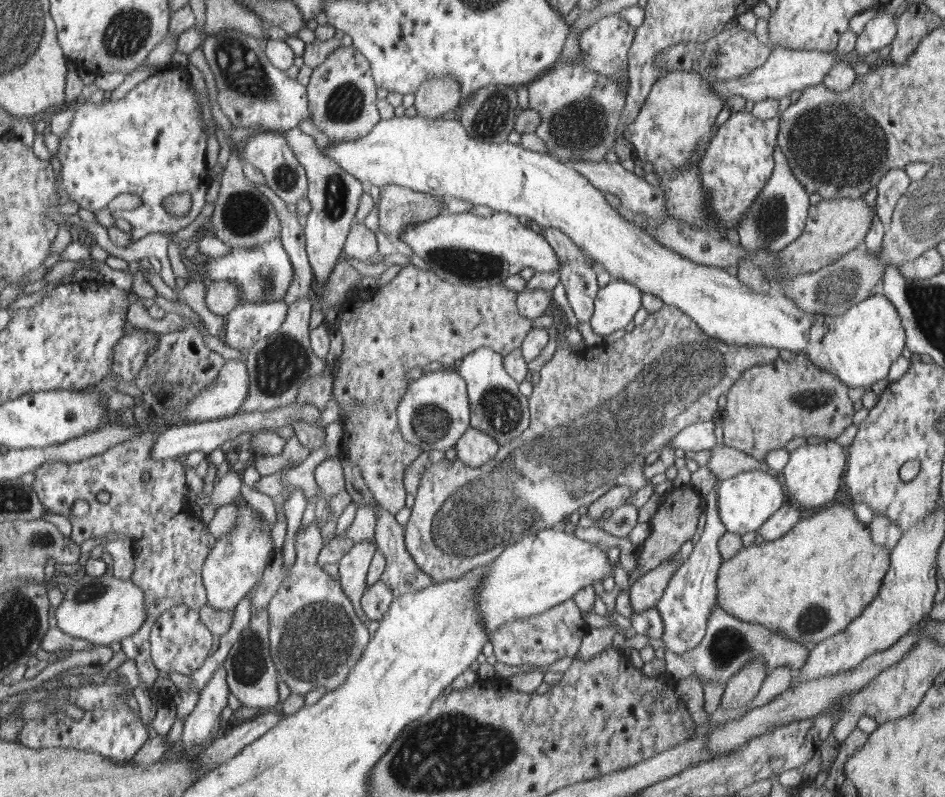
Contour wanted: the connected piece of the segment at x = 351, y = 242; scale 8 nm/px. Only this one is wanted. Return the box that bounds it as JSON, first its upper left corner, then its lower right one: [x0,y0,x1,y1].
[343,222,378,265]

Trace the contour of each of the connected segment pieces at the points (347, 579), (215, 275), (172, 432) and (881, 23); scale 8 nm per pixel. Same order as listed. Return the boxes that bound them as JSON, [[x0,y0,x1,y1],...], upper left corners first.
[[339,543,378,604],[201,239,294,304],[152,403,322,460],[855,7,897,56]]

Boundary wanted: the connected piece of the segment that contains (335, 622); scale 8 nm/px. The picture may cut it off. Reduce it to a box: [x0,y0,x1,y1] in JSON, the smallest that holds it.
[266,522,370,695]

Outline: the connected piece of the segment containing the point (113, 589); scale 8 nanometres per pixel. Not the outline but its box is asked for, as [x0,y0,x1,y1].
[56,572,147,645]

